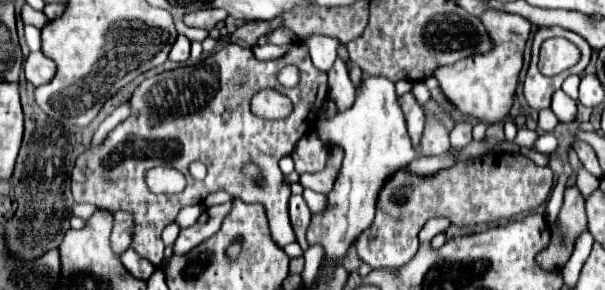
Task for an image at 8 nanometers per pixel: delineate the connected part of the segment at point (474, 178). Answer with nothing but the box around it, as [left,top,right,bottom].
[354,153,554,269]

